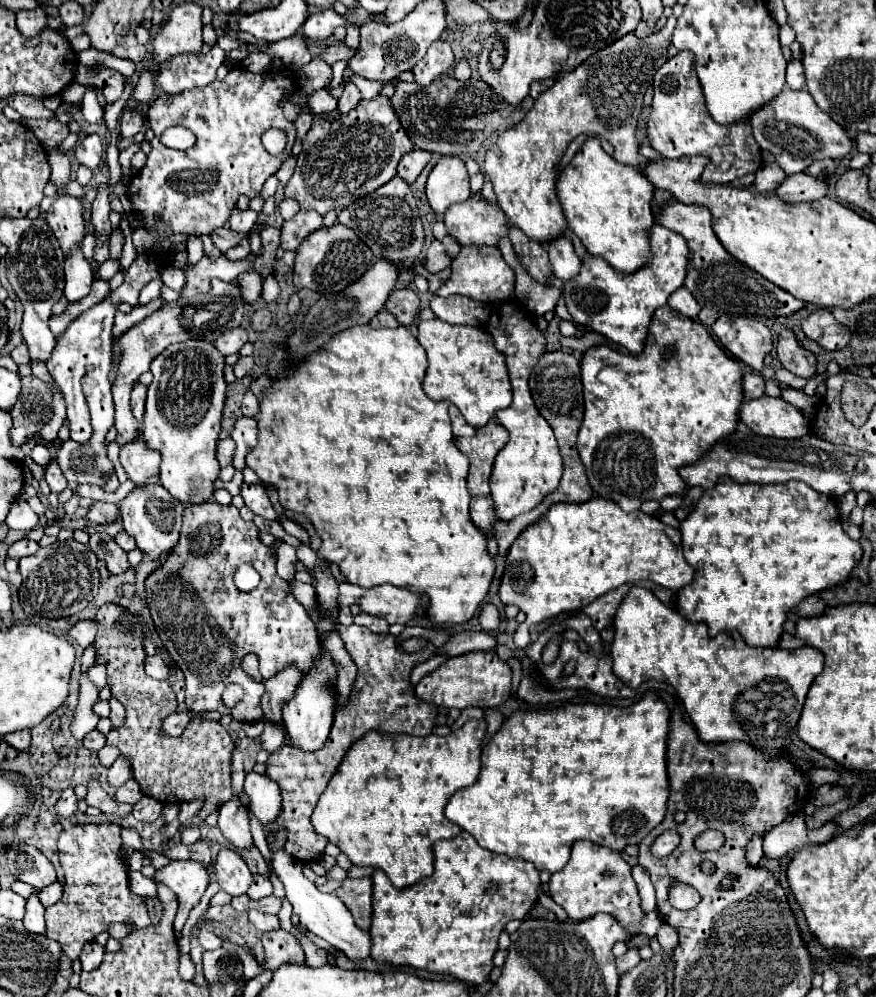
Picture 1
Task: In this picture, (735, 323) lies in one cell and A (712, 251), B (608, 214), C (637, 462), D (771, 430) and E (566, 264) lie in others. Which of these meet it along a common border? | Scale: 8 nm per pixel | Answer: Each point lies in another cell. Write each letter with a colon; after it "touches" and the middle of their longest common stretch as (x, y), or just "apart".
A: touches (741, 315)
B: apart
C: touches (725, 349)
D: apart
E: apart

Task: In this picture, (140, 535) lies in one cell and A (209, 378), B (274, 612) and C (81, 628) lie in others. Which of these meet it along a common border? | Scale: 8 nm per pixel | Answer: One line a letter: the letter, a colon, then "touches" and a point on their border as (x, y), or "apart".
A: touches (171, 494)
B: touches (178, 534)
C: apart

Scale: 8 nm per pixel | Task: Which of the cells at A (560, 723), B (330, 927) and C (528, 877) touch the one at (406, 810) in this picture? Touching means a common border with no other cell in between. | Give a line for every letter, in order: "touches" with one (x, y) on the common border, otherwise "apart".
A: touches (463, 788)
B: apart
C: touches (421, 878)

